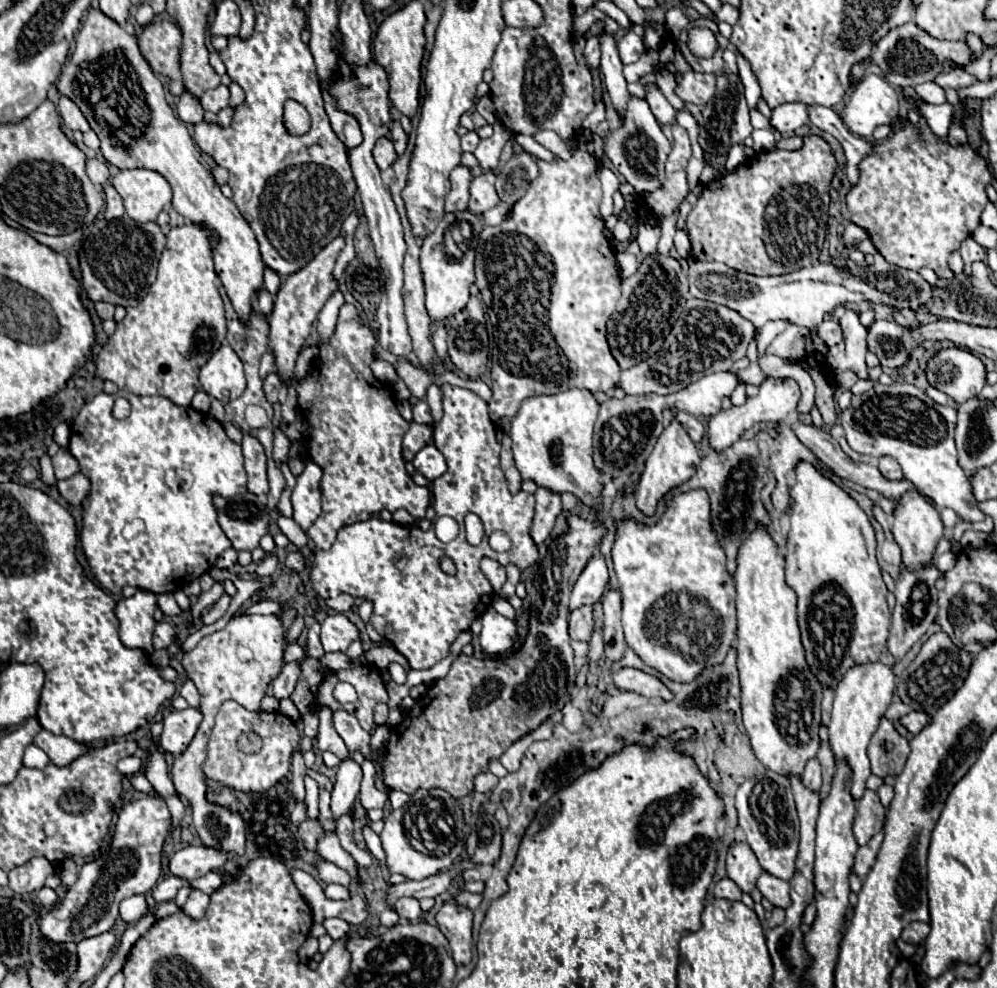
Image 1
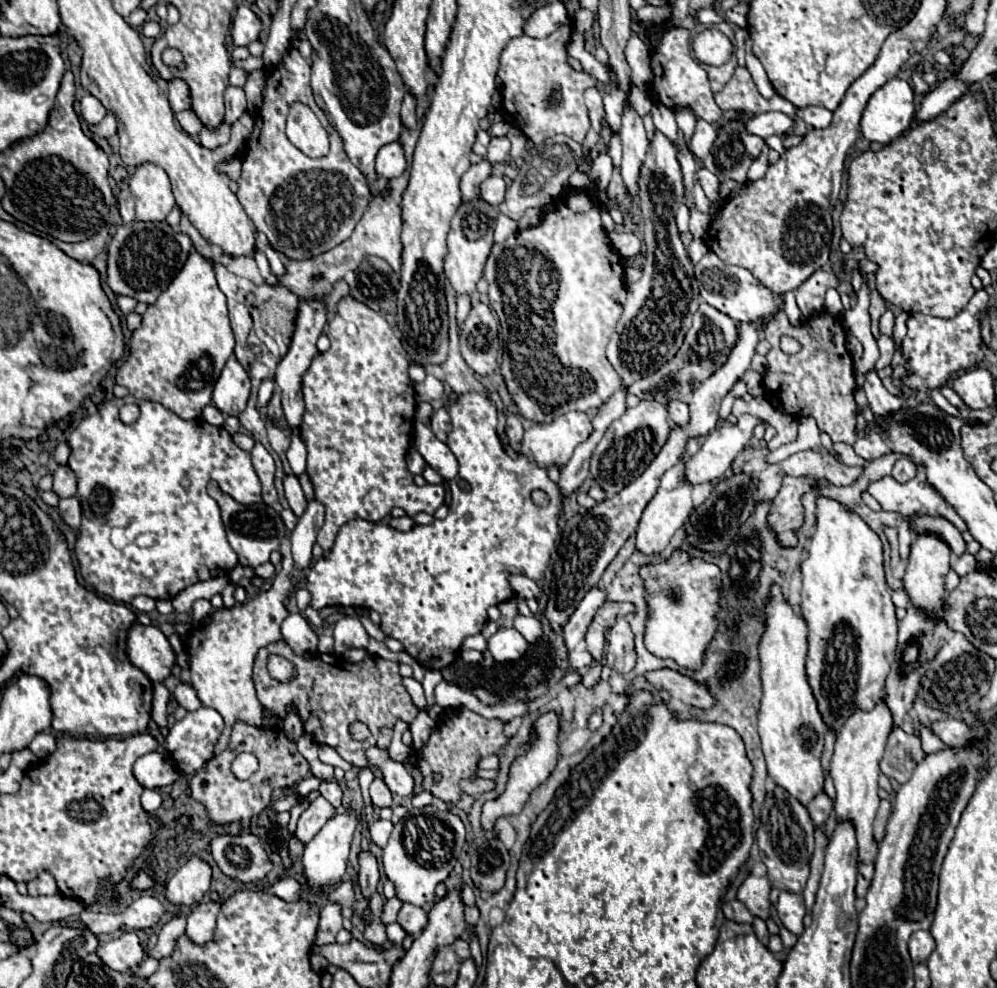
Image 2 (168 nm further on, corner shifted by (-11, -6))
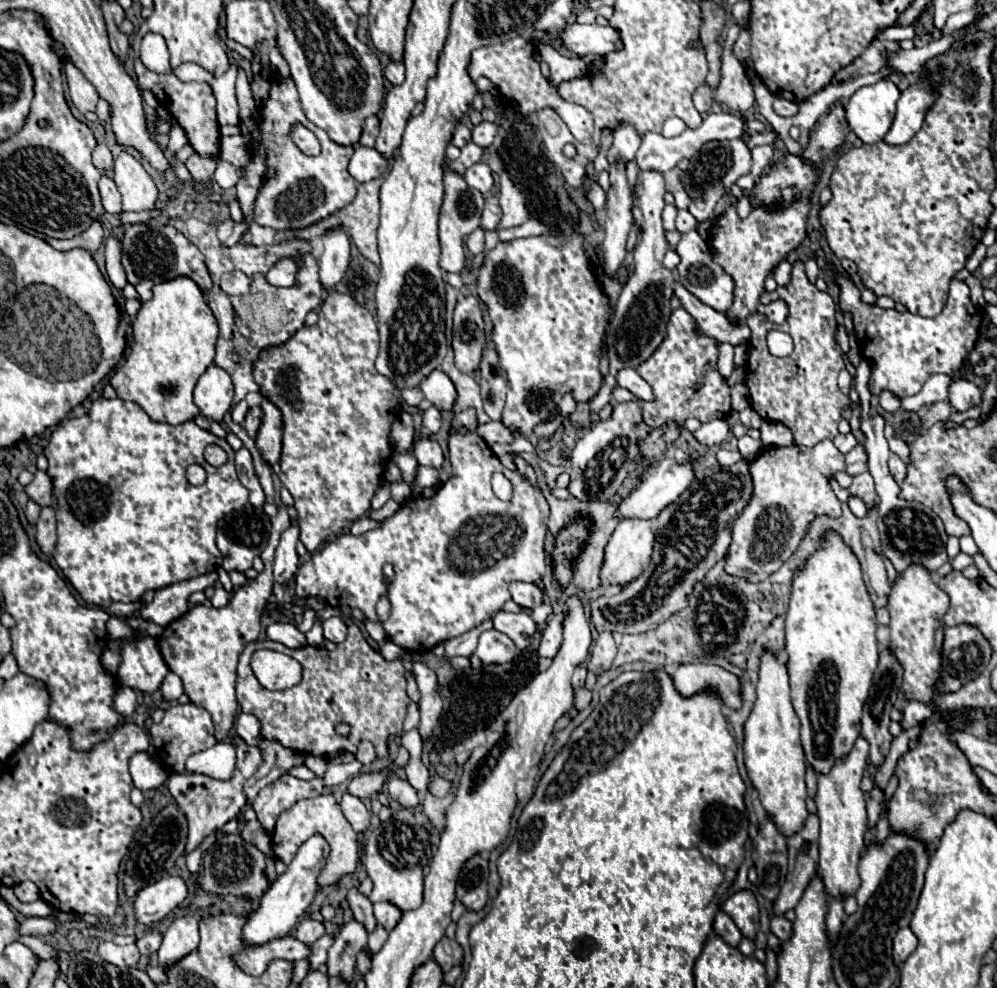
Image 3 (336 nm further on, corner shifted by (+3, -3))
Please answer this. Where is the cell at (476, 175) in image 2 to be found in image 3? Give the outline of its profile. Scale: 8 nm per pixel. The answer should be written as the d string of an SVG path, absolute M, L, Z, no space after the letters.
M468 142L464 148L460 148L460 152L462 152L462 154L448 164L448 166L450 166L452 170L456 170L458 174L464 174L472 164L480 162L480 160L482 160L482 154L484 154L484 150L482 150L478 144L474 144L474 142Z

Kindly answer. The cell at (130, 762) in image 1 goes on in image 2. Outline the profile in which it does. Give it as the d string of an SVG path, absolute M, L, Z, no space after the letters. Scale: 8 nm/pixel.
M148 753L134 763L134 777L146 789L160 789L178 779L178 769L164 755Z

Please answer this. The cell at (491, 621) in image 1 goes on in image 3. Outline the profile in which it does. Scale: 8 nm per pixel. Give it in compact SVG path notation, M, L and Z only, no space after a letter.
M486 630L480 634L476 656L484 664L506 664L516 656L516 646L506 634L498 630Z

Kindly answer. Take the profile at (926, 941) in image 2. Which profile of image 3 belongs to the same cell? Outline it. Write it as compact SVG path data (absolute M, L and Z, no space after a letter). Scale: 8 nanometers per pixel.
M910 928L898 930L898 934L894 936L894 950L892 950L894 964L904 962L914 952L916 946L918 946L918 940L916 940L916 936L914 936L914 932Z

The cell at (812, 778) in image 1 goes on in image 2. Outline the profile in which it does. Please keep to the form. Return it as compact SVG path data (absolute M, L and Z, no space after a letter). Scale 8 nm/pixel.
M820 791L810 803L808 803L808 809L810 809L810 817L814 821L814 825L820 825L826 821L826 817L830 815L830 809L832 809L832 799Z

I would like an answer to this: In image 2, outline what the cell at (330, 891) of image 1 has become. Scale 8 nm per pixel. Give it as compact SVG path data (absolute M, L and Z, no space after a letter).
M328 901L326 907L320 913L316 945L330 943L330 941L322 941L322 939L334 939L340 929L342 929L342 907L338 903L334 903L334 901Z

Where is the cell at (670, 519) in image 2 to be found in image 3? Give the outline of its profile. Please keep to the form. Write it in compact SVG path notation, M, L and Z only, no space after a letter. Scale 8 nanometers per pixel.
M620 520L616 526L612 538L608 540L604 548L604 560L600 568L600 580L604 584L616 584L616 586L626 586L634 578L638 578L648 564L652 556L652 546L654 546L654 532L650 530L650 520Z

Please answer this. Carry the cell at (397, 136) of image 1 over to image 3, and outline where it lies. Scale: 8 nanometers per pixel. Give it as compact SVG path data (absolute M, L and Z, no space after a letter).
M390 60L384 68L384 76L388 78L390 84L400 84L404 80L404 64Z

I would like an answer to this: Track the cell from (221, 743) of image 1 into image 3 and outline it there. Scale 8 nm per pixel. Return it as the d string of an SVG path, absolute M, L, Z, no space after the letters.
M234 738L232 742L238 748L238 758L236 758L236 770L234 776L230 780L214 780L210 776L204 774L174 774L168 780L168 788L170 794L174 796L174 802L180 806L180 810L184 810L186 818L188 818L188 842L186 842L186 854L190 854L192 850L196 850L206 836L218 832L228 820L232 820L238 810L246 804L244 802L244 782L260 768L260 748L256 746L248 746L246 742L242 742L240 738Z

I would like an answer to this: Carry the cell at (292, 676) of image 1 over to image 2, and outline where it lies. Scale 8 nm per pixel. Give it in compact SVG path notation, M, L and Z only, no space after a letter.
M288 703L286 705L286 719L282 723L284 723L286 733L290 733L290 737L294 737L294 741L298 741L298 737L304 731L304 727L302 727L302 721L298 717L298 709L296 709L294 703Z

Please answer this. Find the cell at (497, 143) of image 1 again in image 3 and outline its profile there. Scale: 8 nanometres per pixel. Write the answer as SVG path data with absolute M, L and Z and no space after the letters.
M482 120L478 126L474 126L472 130L472 142L476 142L482 148L488 148L494 142L494 136L498 132L498 124L496 122L486 122Z

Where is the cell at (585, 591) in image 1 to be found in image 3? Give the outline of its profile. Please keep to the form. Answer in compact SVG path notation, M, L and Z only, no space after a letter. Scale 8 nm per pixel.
M554 614L554 616L548 620L548 626L544 628L542 638L540 638L538 656L542 656L542 658L554 658L554 656L556 656L556 650L560 648L560 642L562 642L560 618L564 618L564 614Z

